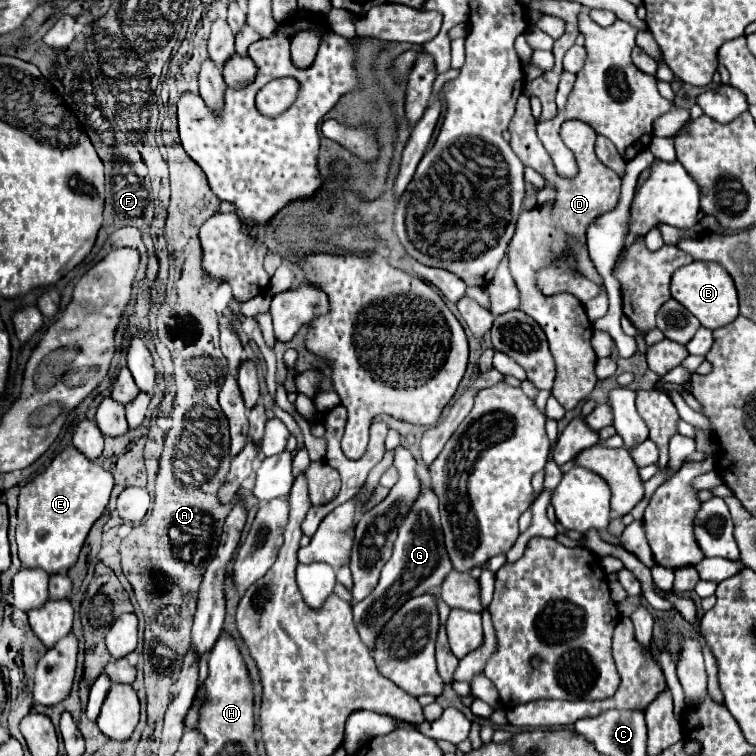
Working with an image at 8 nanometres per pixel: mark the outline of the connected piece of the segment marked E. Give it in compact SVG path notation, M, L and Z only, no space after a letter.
M66 446L40 476L20 490L16 544L22 566L42 568L50 576L66 574L76 564L92 524L102 516L112 486L114 478L108 470L86 460L74 446Z

